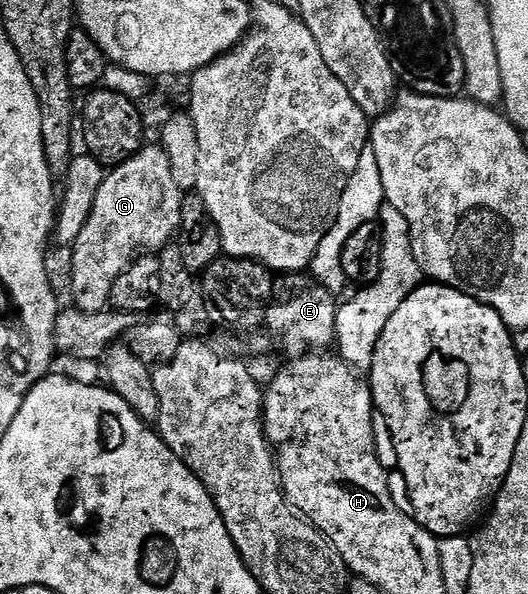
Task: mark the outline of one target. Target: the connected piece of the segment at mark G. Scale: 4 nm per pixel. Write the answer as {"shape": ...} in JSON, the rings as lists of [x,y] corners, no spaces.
{"shape":[[[160,145],[143,146],[138,153],[117,164],[107,175],[96,193],[90,216],[76,238],[71,251],[71,290],[78,310],[90,314],[102,313],[111,300],[113,284],[122,272],[142,252],[159,252],[180,231],[180,206],[183,194],[173,181],[172,168],[169,167],[168,154]]]}

